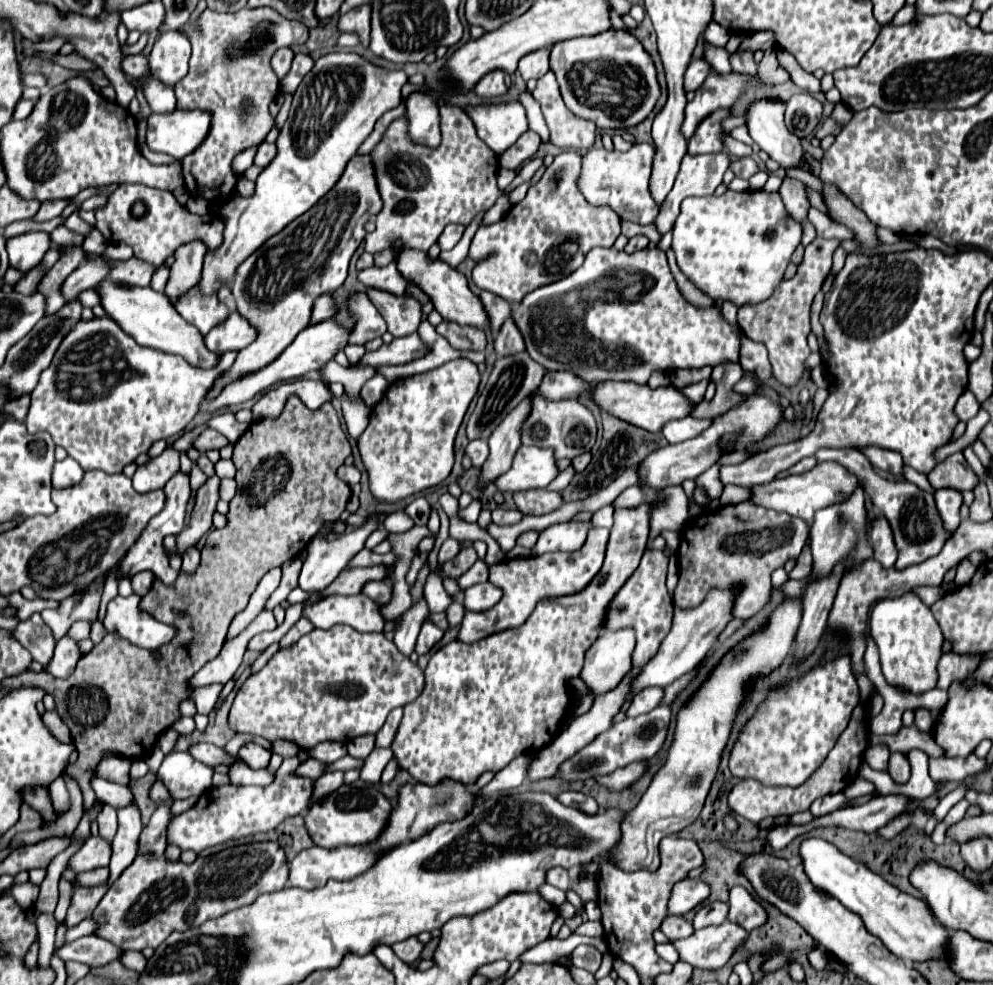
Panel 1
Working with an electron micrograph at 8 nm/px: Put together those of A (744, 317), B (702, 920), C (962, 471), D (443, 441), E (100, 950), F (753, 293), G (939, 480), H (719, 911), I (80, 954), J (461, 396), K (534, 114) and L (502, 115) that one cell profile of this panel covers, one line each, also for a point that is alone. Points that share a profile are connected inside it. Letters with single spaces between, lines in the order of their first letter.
A
B H
C G
D J
E I
F
K
L

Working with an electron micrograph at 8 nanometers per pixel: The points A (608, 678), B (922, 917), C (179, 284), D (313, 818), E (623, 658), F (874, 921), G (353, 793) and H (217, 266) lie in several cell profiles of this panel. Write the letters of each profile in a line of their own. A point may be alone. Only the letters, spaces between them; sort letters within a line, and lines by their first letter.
A E
B F
C
D G
H

